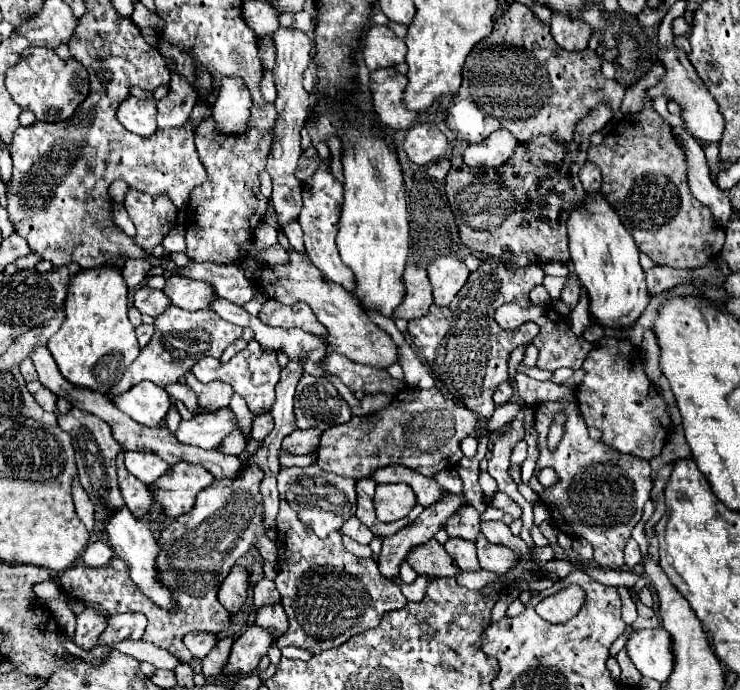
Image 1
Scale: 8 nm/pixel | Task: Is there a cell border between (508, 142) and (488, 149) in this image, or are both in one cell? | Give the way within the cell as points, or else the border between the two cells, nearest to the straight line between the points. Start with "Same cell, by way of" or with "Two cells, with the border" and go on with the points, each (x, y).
Same cell, by way of (498, 145)

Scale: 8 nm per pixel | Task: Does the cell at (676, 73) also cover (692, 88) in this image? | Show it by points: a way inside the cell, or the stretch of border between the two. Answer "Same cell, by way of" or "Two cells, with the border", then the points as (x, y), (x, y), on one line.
Same cell, by way of (682, 84)

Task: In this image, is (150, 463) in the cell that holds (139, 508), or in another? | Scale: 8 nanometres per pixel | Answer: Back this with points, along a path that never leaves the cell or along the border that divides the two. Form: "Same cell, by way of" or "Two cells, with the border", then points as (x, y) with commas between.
Two cells, with the border (122, 459), (125, 463), (125, 466), (127, 467), (127, 470), (135, 478), (138, 478), (139, 480), (141, 480), (141, 482), (144, 482), (149, 487)

